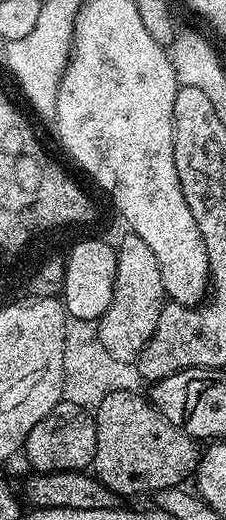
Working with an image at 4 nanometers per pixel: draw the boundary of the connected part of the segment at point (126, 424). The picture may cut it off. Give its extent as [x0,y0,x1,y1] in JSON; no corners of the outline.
[93,391,201,496]

